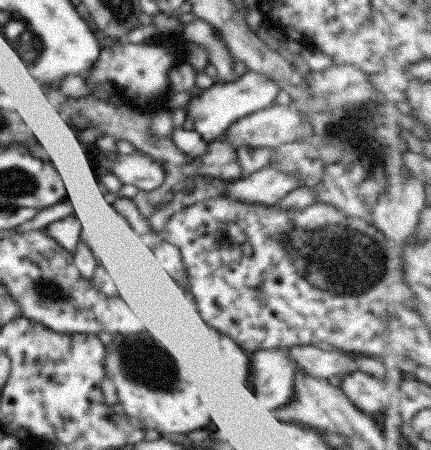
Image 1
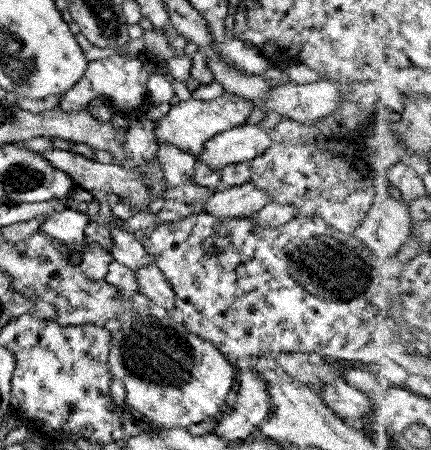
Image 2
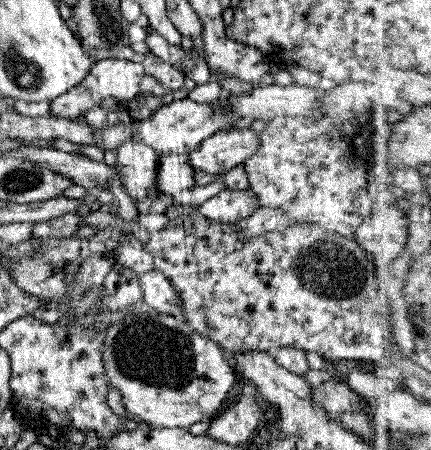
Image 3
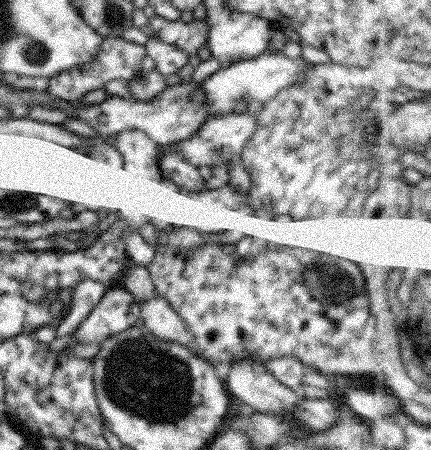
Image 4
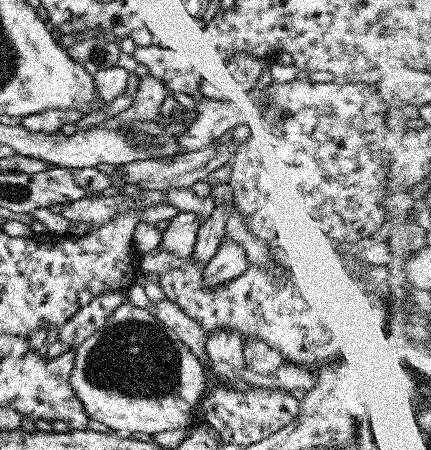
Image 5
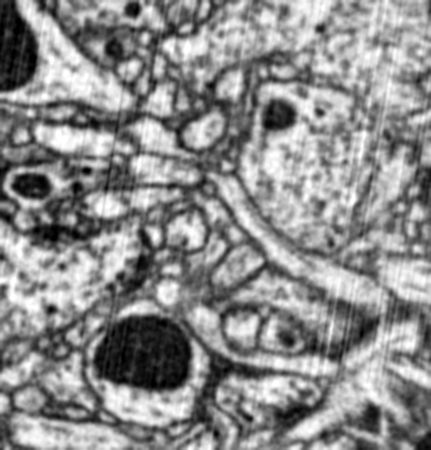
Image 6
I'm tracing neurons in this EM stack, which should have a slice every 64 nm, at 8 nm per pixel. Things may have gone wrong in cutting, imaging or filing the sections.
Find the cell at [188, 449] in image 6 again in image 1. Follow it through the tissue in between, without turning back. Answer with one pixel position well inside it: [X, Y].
[273, 382]

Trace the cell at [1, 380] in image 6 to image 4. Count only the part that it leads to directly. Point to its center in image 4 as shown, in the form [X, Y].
[48, 395]

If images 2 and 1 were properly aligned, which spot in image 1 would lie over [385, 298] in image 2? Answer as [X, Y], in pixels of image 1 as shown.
[396, 289]

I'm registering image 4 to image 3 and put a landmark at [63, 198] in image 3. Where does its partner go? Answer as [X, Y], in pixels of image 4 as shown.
[60, 217]

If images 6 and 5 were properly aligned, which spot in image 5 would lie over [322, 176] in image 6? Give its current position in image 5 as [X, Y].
[334, 169]

